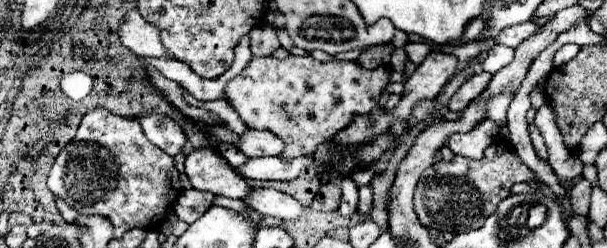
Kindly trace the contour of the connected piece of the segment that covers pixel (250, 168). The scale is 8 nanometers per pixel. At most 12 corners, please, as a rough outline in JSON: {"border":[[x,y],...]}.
{"border":[[311,156],[249,158],[237,172],[253,180],[295,180]]}

